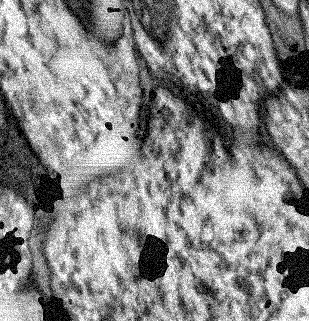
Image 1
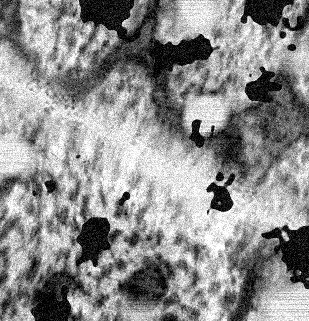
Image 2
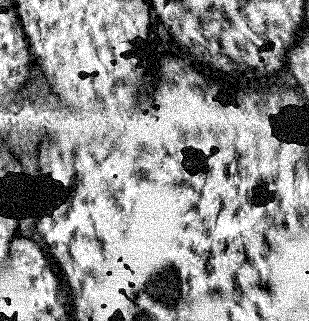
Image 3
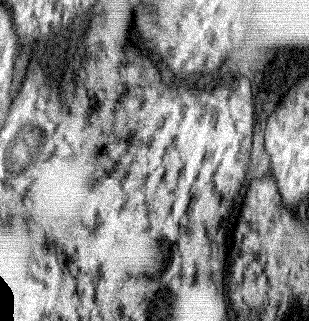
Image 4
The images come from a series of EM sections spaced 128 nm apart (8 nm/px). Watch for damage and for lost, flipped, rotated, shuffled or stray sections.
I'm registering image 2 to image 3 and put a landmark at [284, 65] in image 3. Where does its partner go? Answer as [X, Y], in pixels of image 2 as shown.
[37, 60]

